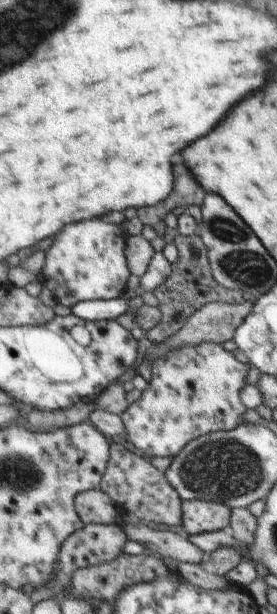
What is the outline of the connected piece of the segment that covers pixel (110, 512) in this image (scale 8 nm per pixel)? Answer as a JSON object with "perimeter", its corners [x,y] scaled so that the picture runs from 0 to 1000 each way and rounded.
{"perimeter":[[[314,798],[278,811],[278,832],[314,853],[404,853],[437,832],[365,798]]]}

